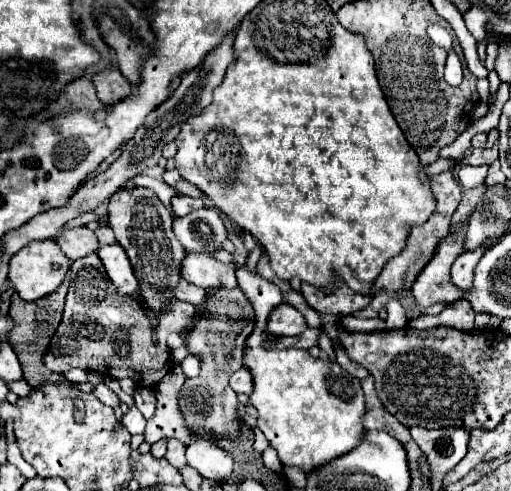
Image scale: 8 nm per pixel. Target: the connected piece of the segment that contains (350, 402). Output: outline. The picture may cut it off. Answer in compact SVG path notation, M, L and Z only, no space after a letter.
M256 327L248 337L248 347L244 347L244 363L256 381L250 401L258 409L258 427L278 451L282 465L298 467L308 475L364 441L364 391L360 381L348 375L338 363L320 357L314 359L304 349L266 351L262 343L268 335L268 331Z

